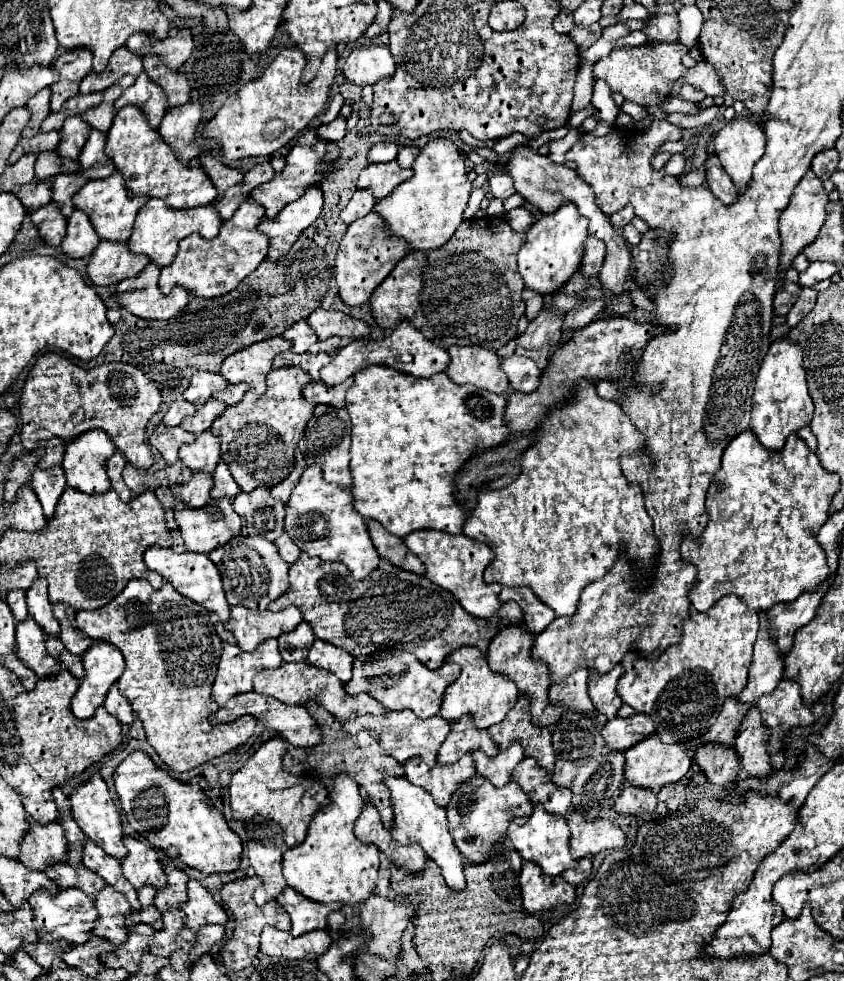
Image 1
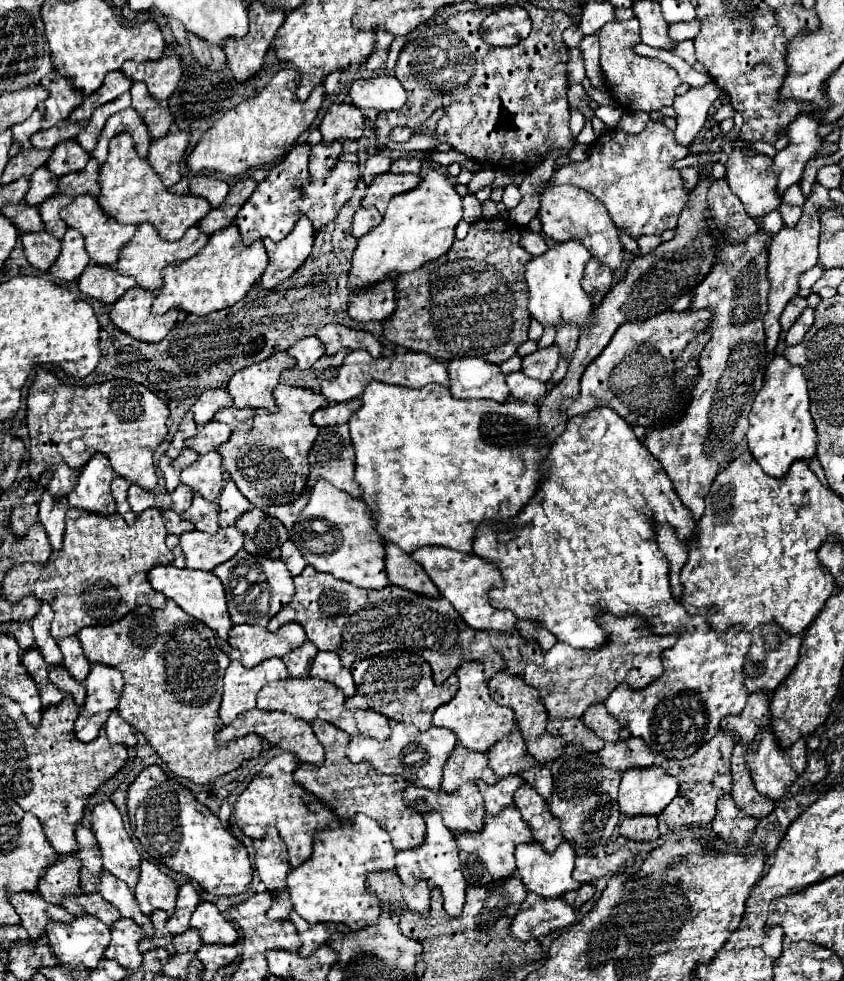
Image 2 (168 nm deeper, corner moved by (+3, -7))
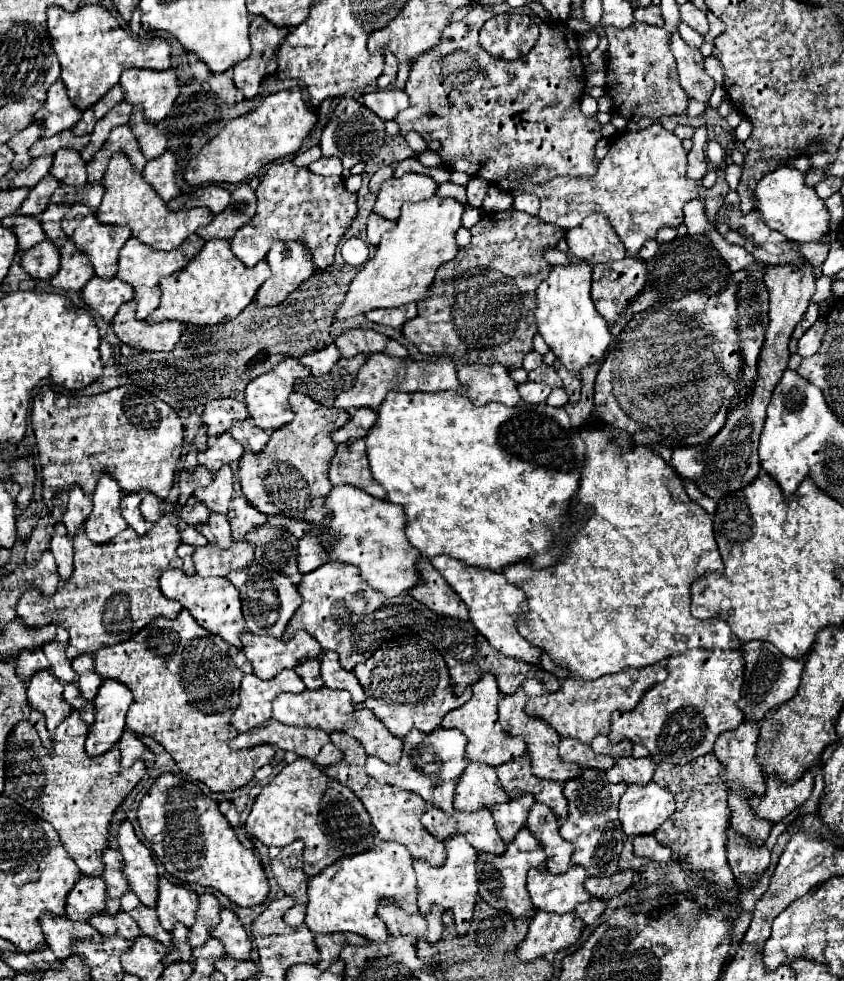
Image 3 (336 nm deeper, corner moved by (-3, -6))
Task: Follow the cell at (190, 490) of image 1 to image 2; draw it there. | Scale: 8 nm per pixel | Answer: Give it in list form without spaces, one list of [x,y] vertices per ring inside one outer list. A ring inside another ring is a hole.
[[[202,495],[192,497],[192,505],[188,511],[182,513],[184,519],[188,519],[198,531],[206,531],[206,533],[216,533],[218,529],[218,505],[216,503],[208,503]]]

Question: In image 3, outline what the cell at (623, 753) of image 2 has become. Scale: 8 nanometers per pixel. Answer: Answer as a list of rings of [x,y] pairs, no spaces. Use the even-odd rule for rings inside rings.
[[[620,758],[610,770],[606,770],[606,778],[612,784],[624,782],[642,786],[652,780],[654,768],[656,768],[654,758]]]

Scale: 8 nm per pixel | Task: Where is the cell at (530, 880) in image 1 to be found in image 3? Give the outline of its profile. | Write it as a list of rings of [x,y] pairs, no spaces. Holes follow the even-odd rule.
[[[536,912],[530,920],[528,936],[518,946],[516,956],[522,962],[532,962],[546,954],[556,954],[574,946],[580,938],[584,922],[574,914],[550,914],[550,912]]]

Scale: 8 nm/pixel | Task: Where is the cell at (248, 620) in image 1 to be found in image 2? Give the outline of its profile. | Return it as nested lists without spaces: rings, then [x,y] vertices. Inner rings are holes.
[[[242,623],[234,625],[228,637],[228,643],[240,649],[240,661],[244,667],[254,667],[270,657],[284,657],[304,641],[304,629],[298,623],[286,623],[274,633],[270,633],[266,627],[252,627],[248,623]]]

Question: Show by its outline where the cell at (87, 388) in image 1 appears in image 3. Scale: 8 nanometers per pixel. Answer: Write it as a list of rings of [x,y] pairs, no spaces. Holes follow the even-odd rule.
[[[120,386],[98,396],[64,396],[44,388],[42,394],[34,398],[32,428],[38,442],[44,486],[54,492],[70,490],[70,486],[76,484],[86,496],[92,496],[98,478],[110,474],[126,494],[146,490],[166,500],[176,480],[176,468],[184,444],[182,422],[166,402],[138,386]]]

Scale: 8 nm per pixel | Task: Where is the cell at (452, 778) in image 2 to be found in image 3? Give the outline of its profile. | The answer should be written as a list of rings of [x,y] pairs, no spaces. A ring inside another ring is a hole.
[[[468,764],[462,780],[456,788],[454,808],[458,812],[474,812],[490,808],[494,804],[508,802],[508,794],[502,790],[496,770],[484,764]]]

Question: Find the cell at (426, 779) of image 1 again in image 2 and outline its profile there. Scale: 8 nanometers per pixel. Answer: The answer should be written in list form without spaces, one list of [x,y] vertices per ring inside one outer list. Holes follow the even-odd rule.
[[[408,783],[404,789],[404,801],[420,813],[436,809],[442,813],[444,825],[456,833],[478,831],[484,823],[484,803],[476,783],[464,783],[460,785],[460,791],[452,793],[428,791],[426,787]]]

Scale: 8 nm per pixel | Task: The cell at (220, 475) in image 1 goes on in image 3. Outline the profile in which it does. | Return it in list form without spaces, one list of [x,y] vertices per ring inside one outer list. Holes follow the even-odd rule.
[[[234,498],[230,502],[230,512],[228,512],[228,522],[232,526],[232,538],[236,542],[244,542],[246,534],[252,528],[258,528],[268,522],[268,516],[258,512],[254,506],[246,502],[246,498]]]

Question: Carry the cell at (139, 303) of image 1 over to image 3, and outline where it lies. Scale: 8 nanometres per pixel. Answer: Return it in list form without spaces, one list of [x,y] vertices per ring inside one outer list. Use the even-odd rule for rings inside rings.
[[[130,300],[120,306],[116,318],[112,320],[114,334],[128,346],[136,350],[152,350],[152,352],[170,352],[174,350],[182,330],[180,322],[158,322],[150,326],[146,320],[136,320],[136,302]]]

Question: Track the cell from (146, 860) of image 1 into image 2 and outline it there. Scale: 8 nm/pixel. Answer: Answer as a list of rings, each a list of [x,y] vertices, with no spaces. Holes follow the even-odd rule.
[[[144,859],[140,863],[140,879],[134,895],[144,915],[150,915],[154,909],[164,909],[166,913],[172,913],[176,907],[176,893],[176,883],[152,861]]]

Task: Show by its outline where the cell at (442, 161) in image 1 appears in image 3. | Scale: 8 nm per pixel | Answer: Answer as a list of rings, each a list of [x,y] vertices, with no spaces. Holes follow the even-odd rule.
[[[452,198],[406,202],[396,228],[386,232],[378,244],[376,256],[364,264],[364,268],[352,280],[344,302],[338,306],[334,318],[348,320],[358,314],[366,314],[376,308],[398,308],[410,302],[420,302],[430,296],[436,270],[452,260],[458,252],[456,230],[462,226],[464,206]]]

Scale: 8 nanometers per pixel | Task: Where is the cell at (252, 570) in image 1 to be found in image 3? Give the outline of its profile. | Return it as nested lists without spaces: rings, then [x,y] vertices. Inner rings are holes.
[[[252,564],[246,570],[236,570],[226,576],[240,592],[242,598],[242,612],[246,618],[246,624],[252,634],[268,634],[274,638],[282,638],[286,624],[290,622],[292,614],[298,610],[302,604],[298,588],[290,582],[288,576],[282,576],[278,572],[268,572],[262,570],[262,566]]]

